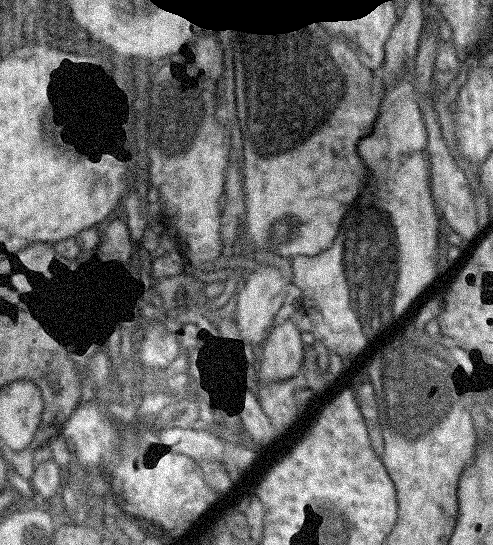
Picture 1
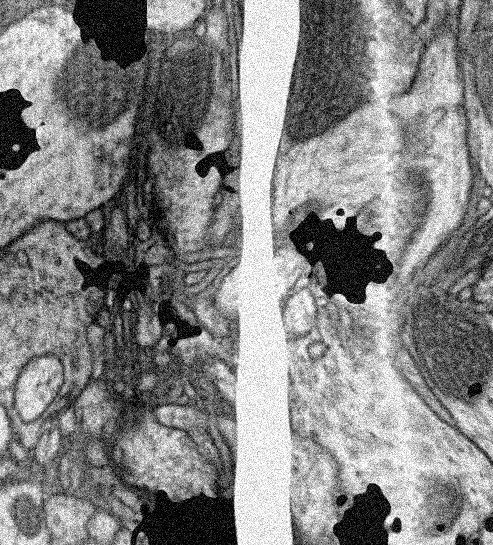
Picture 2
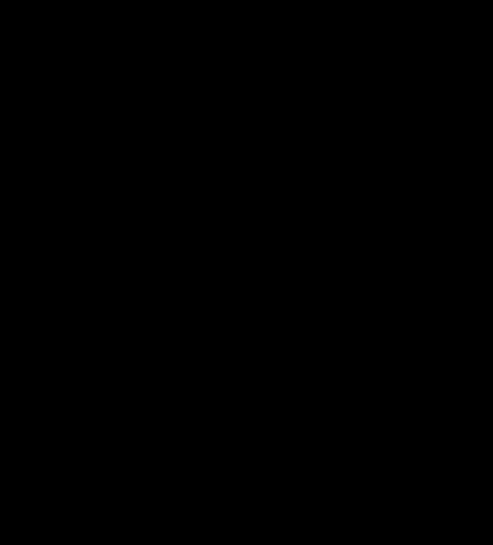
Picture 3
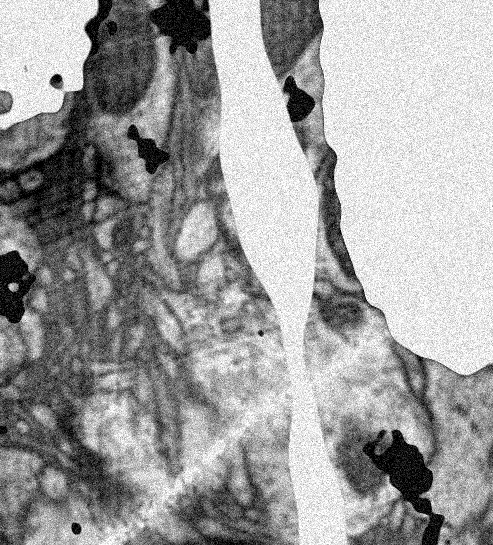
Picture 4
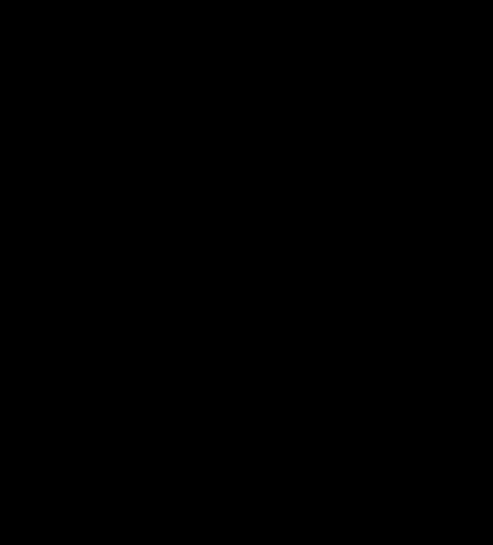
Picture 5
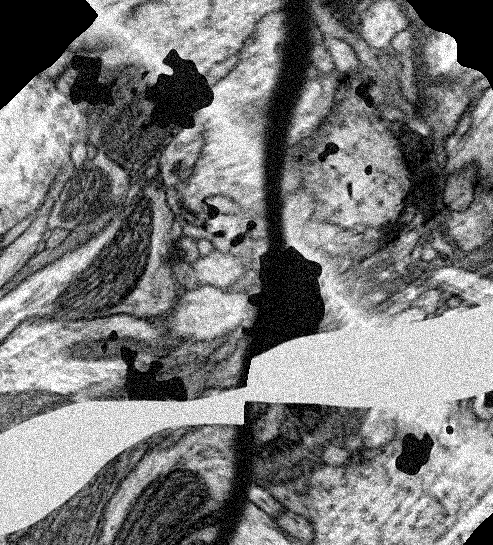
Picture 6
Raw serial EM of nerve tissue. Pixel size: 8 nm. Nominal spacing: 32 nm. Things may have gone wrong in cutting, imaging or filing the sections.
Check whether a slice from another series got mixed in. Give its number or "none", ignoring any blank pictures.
none

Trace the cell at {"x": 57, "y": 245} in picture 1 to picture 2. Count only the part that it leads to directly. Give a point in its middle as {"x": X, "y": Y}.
{"x": 80, "y": 229}

